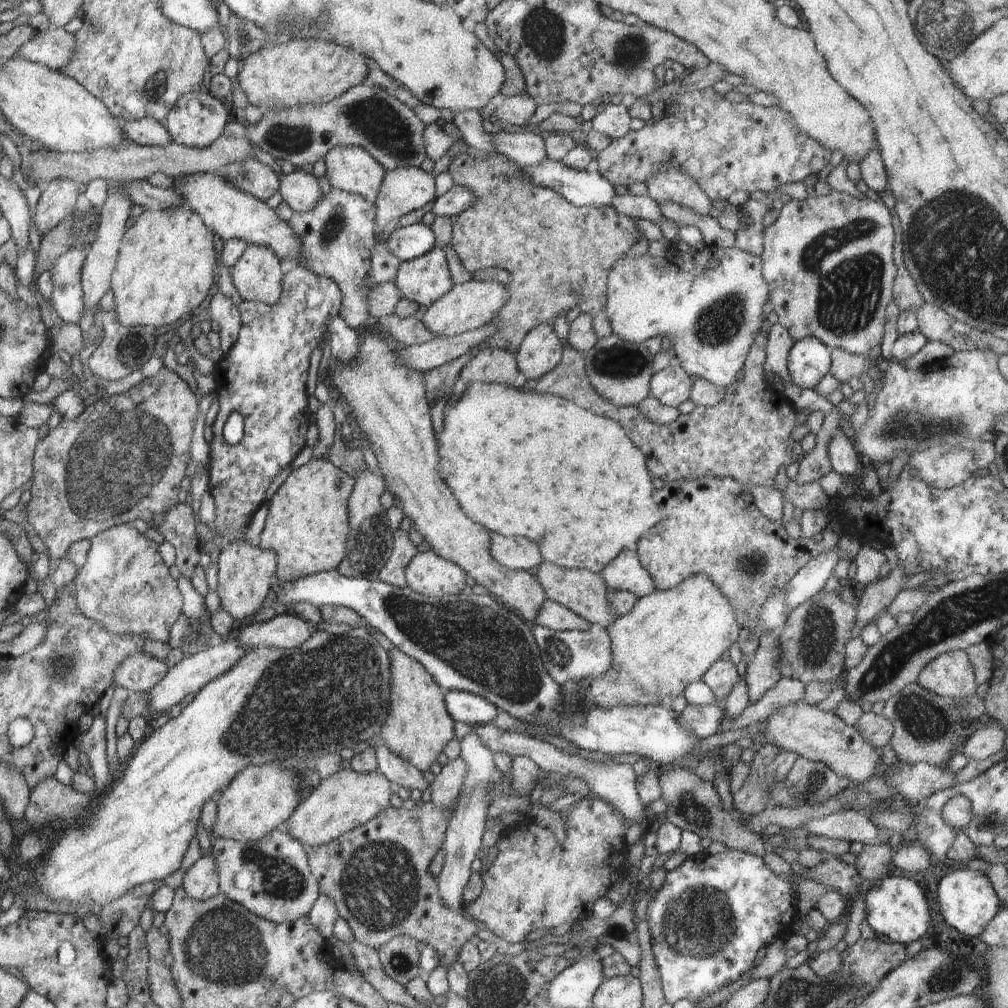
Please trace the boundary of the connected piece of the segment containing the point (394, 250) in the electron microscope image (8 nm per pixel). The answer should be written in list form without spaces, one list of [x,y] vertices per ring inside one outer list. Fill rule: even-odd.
[[[412,224],[396,228],[386,240],[386,244],[388,250],[404,263],[430,252],[436,245],[436,238],[426,224]]]

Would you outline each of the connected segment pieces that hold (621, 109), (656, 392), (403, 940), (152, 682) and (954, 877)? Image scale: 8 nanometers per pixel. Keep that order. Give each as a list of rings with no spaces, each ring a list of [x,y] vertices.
[[[610,103],[587,127],[598,130],[602,136],[608,136],[608,140],[614,142],[631,132],[630,122],[629,110],[624,105]]]
[[[677,360],[664,370],[653,374],[649,382],[650,395],[660,404],[678,408],[683,402],[690,399],[692,379]]]
[[[396,936],[376,949],[384,972],[400,985],[419,977],[419,942],[410,936]]]
[[[136,654],[114,670],[114,688],[122,686],[131,692],[147,692],[157,686],[168,672],[168,666],[164,660],[160,660],[150,654]]]
[[[958,866],[954,871],[946,871],[945,876],[938,882],[938,906],[946,922],[964,936],[977,937],[984,930],[988,922],[998,914],[1002,904],[990,883],[990,880],[981,871]]]

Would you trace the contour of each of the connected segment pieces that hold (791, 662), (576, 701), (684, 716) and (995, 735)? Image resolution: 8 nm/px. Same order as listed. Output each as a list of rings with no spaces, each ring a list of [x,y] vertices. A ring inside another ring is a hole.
[[[824,591],[796,606],[787,618],[786,627],[777,634],[782,650],[780,676],[800,680],[804,685],[837,680],[845,668],[844,650],[856,622],[855,608],[855,602],[844,602],[836,594]]]
[[[698,574],[686,578],[676,588],[639,598],[634,610],[617,617],[606,630],[614,656],[612,668],[600,678],[586,678],[581,682],[568,680],[560,684],[560,690],[564,694],[564,712],[574,712],[576,716],[582,716],[594,706],[610,710],[616,706],[660,705],[666,696],[674,699],[682,695],[684,688],[688,688],[692,682],[702,680],[702,676],[721,659],[722,652],[729,650],[738,641],[741,628],[736,624],[734,612],[718,586],[710,578]]]
[[[718,704],[708,706],[688,705],[678,713],[678,720],[686,732],[696,732],[698,738],[708,738],[719,732],[720,720],[725,710]]]
[[[990,723],[980,726],[972,736],[964,740],[966,745],[962,752],[970,760],[985,760],[1004,748],[1005,739],[1006,729],[999,725]]]

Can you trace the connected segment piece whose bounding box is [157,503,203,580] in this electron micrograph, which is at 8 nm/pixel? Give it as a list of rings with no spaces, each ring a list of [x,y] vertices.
[[[187,503],[172,506],[157,531],[176,549],[176,568],[185,578],[192,580],[194,569],[198,566],[198,554],[203,551],[194,526],[194,510]]]

